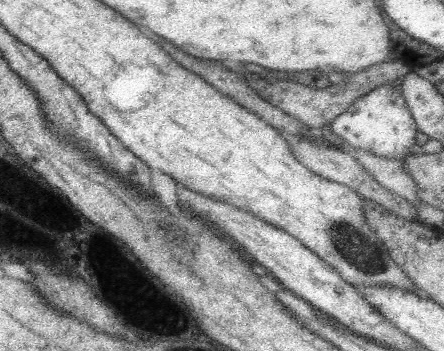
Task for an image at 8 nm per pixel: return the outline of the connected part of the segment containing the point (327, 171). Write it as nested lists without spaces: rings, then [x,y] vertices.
[[[289,140],[289,150],[291,154],[314,175],[319,175],[327,181],[349,187],[352,191],[356,191],[362,198],[372,200],[374,203],[386,208],[395,216],[409,220],[416,219],[416,212],[413,205],[410,204],[410,201],[406,201],[399,195],[394,195],[378,182],[374,182],[372,176],[365,172],[365,169],[355,160],[349,150],[339,150],[328,143],[308,140]]]

